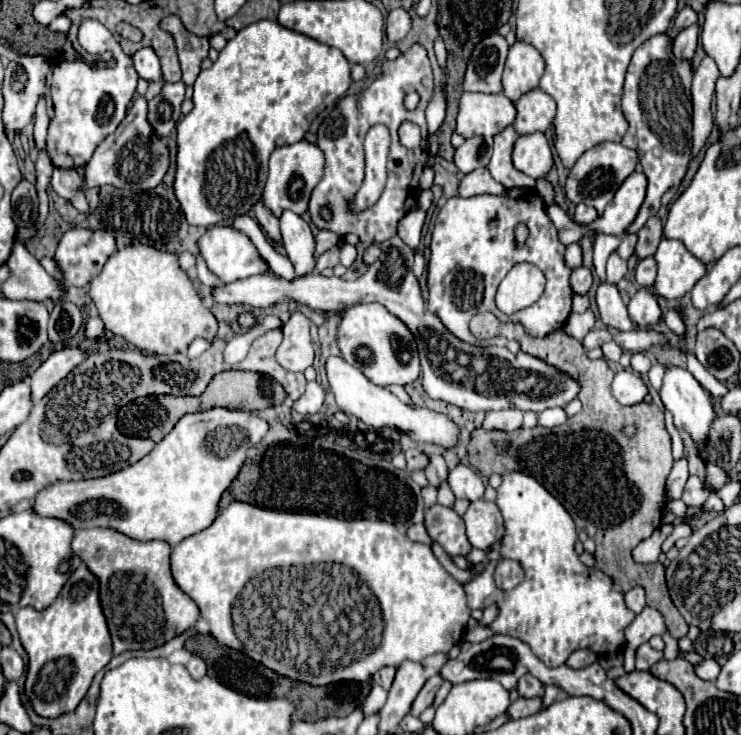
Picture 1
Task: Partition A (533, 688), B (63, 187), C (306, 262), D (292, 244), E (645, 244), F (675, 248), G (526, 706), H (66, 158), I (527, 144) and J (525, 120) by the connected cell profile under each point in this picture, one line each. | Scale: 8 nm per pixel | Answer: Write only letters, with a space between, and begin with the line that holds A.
A
B
C D
E
F
G
H
I
J

